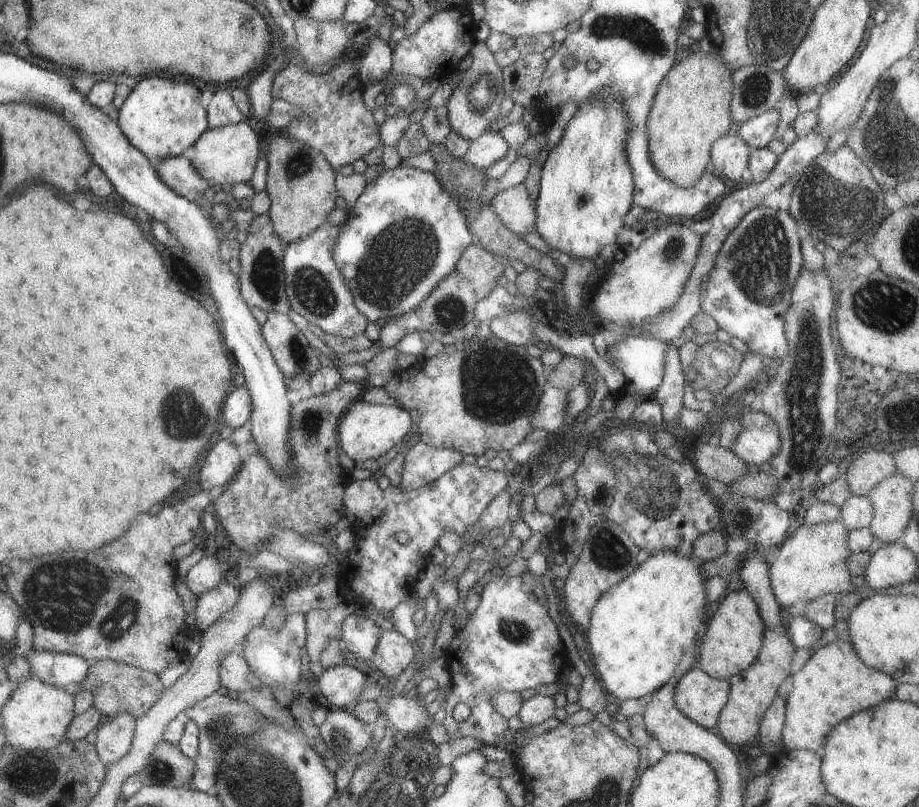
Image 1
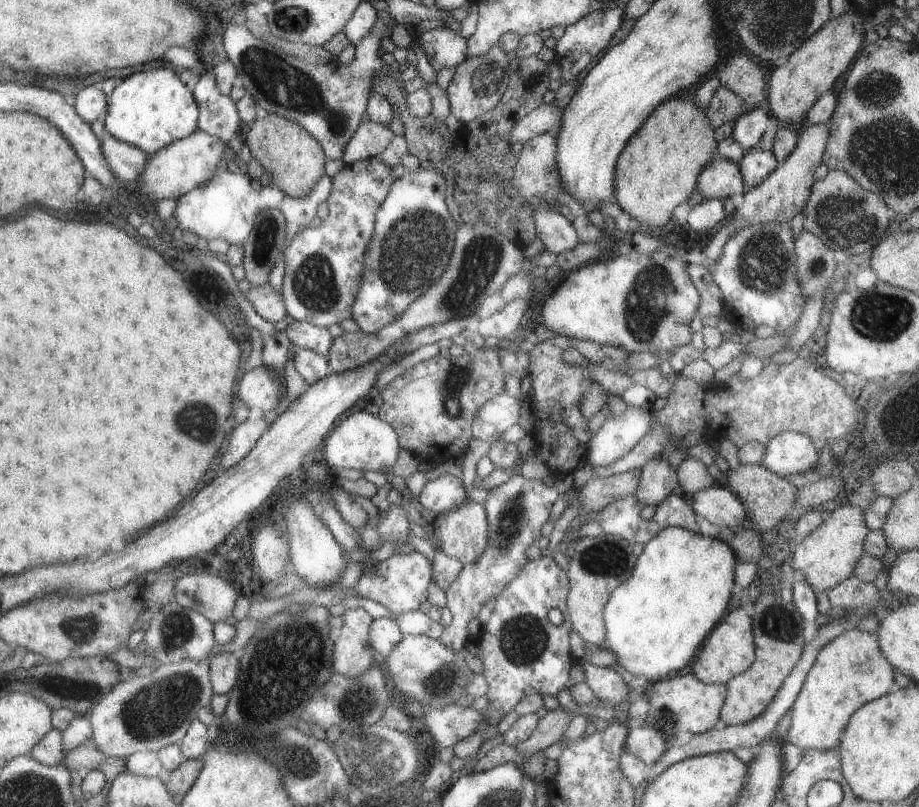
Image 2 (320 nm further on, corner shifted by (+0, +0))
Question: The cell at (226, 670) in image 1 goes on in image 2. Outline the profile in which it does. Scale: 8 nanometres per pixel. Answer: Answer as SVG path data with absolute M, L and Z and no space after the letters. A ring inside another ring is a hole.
M217 652L212 655L207 669L212 694L227 694L235 686L239 660L231 652Z

